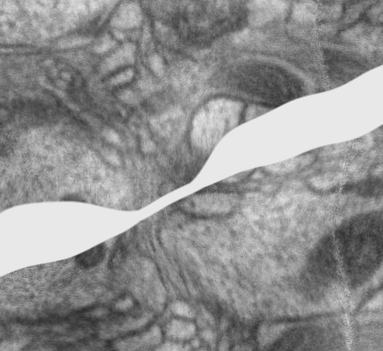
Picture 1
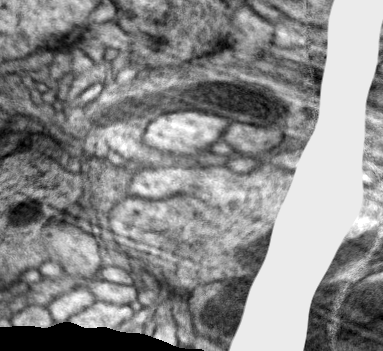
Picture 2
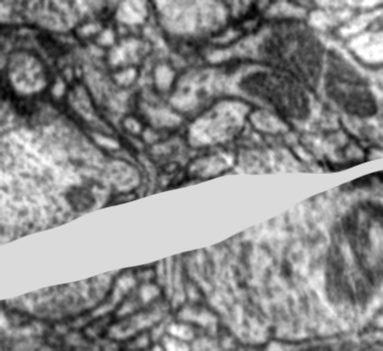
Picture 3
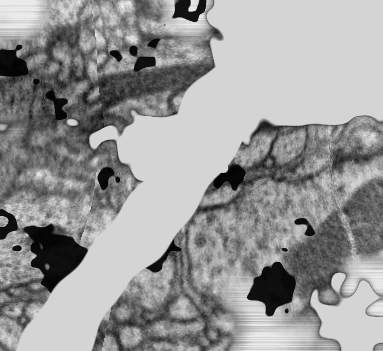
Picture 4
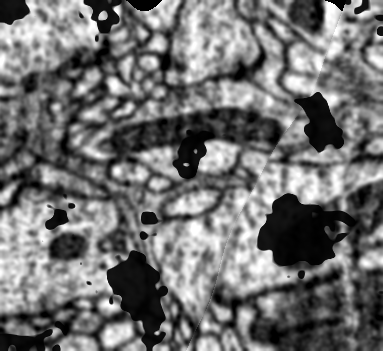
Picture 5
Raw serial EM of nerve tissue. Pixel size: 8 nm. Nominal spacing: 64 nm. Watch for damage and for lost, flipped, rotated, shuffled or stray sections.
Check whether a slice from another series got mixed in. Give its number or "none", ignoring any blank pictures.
none

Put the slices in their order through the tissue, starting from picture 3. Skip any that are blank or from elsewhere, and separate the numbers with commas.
3, 1, 2, 5, 4

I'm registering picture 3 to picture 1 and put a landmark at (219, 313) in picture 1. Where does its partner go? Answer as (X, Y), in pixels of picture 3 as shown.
(220, 339)

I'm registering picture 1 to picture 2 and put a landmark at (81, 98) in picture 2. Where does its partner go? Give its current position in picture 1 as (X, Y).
(110, 81)

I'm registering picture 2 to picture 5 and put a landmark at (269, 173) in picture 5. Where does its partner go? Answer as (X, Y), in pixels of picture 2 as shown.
(234, 191)

